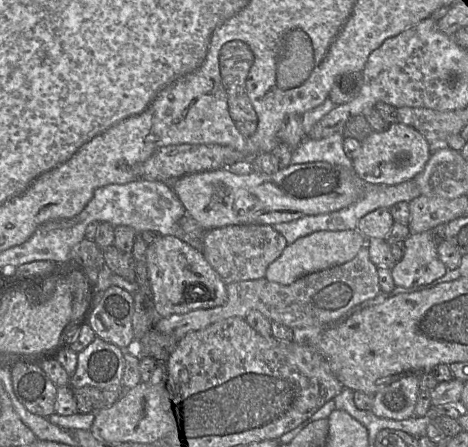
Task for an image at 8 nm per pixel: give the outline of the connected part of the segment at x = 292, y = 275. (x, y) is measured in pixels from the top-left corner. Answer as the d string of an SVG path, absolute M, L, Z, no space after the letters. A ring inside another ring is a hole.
M358 230L318 231L298 238L267 268L265 278L282 285L290 285L309 273L323 270L352 260L367 244Z

